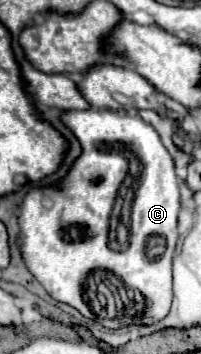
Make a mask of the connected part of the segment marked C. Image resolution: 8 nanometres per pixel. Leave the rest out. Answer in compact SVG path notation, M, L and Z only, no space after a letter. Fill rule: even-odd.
M94 108L66 110L66 112L62 112L60 120L66 124L66 128L80 142L82 154L68 168L64 178L50 184L48 188L46 186L34 186L24 196L24 200L20 204L20 216L18 216L18 226L20 226L18 250L20 250L20 256L26 264L26 268L32 272L32 276L44 286L44 290L54 300L72 306L86 318L95 317L100 324L108 329L119 329L121 323L117 319L94 316L90 305L86 304L84 298L82 298L82 282L86 280L88 272L98 270L98 268L114 272L126 284L126 288L140 290L140 294L146 300L146 312L142 316L142 322L146 322L146 324L158 322L168 314L170 302L172 302L172 252L174 252L176 240L178 240L178 212L180 212L180 192L178 192L178 184L176 184L174 160L168 154L168 150L164 148L164 144L160 142L158 132L148 122L144 122L138 116L138 112L128 114L128 112L118 112L118 110L94 110ZM106 144L112 146L112 152L104 150ZM130 154L134 154L140 160L142 174L140 174L140 184L138 184L138 190L136 190L134 202L132 202L130 246L126 246L122 250L114 250L114 248L110 248L110 238L108 238L108 234L110 234L110 214L112 214L112 208L114 208L114 198L118 194L118 188L120 188L122 180L126 178L126 174L130 170ZM70 226L84 226L86 230L80 238L66 240L64 230L70 228ZM152 236L160 236L160 238L166 240L166 250L160 256L158 254L150 256L148 250L146 250L148 240Z

